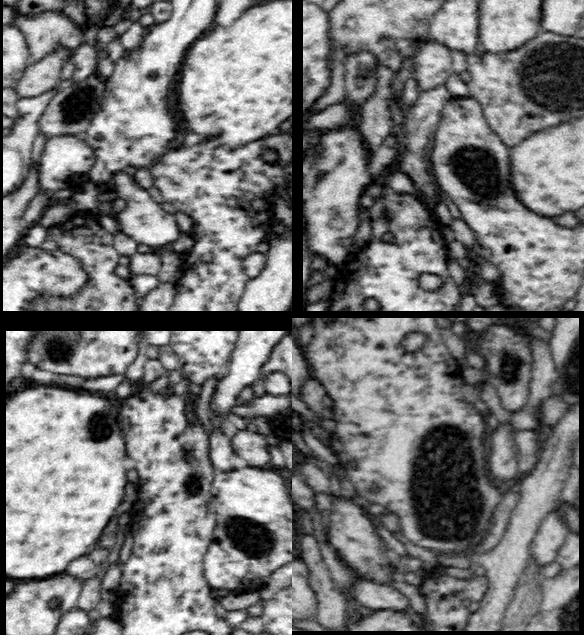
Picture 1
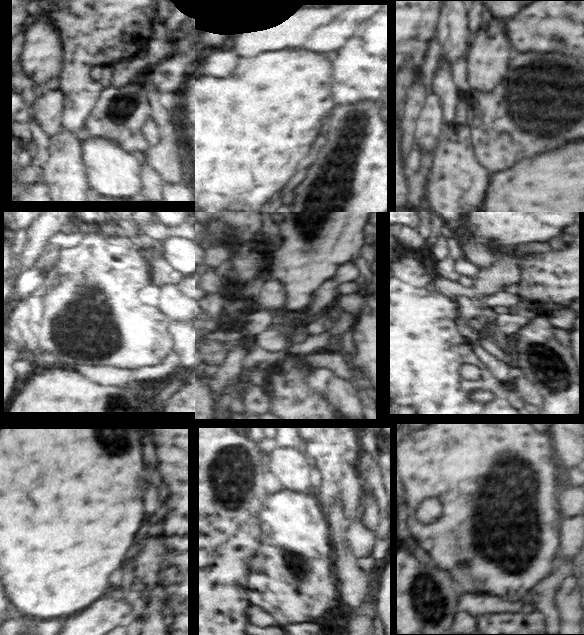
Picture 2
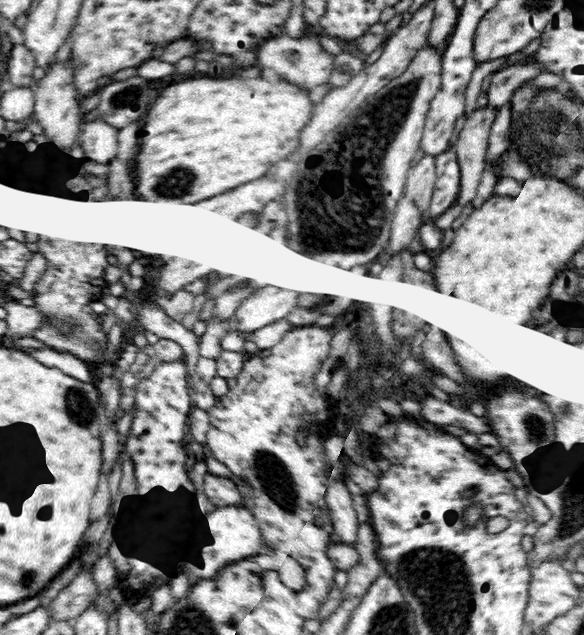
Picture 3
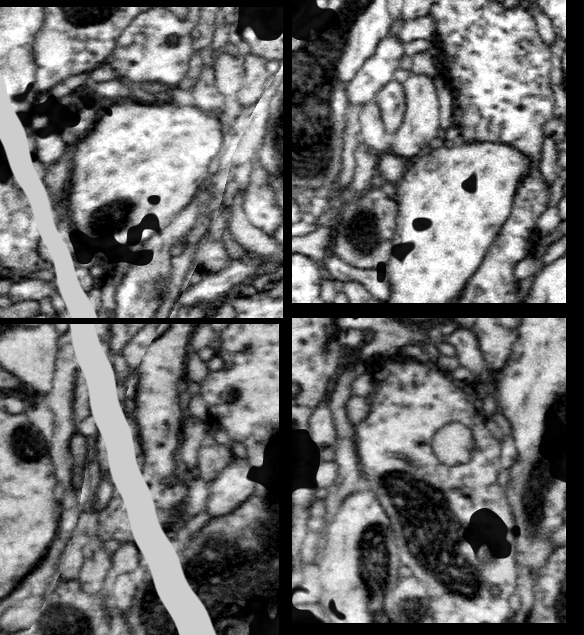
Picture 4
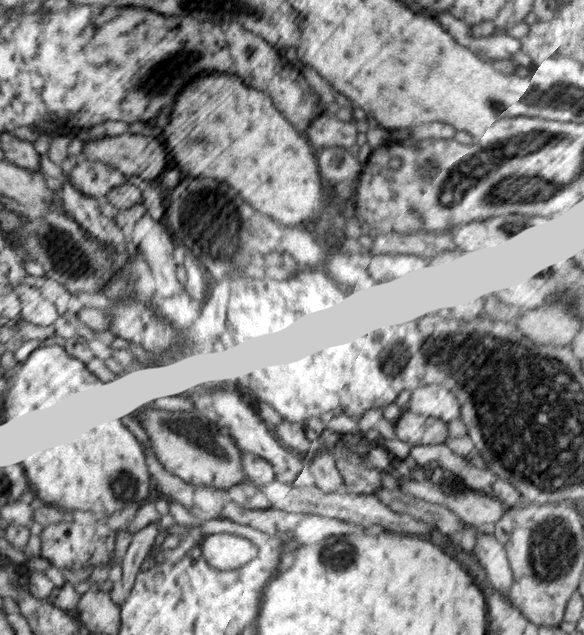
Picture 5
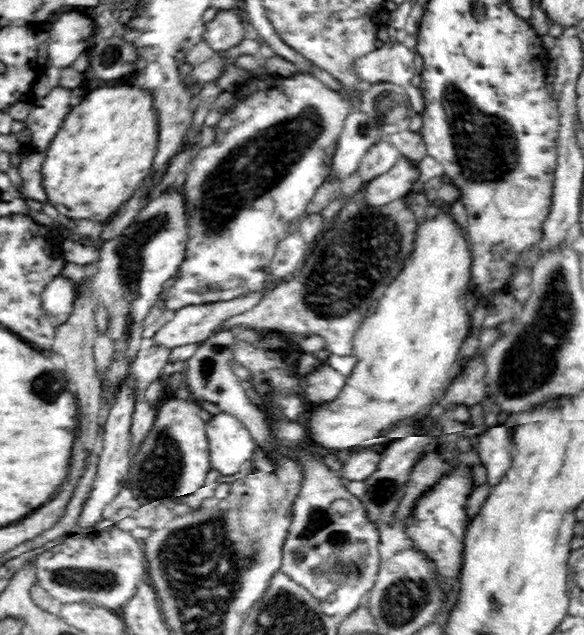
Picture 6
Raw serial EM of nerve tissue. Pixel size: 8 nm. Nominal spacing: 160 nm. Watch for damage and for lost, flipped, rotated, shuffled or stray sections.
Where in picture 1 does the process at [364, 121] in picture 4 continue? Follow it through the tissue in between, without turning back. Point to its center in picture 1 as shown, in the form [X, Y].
[434, 65]

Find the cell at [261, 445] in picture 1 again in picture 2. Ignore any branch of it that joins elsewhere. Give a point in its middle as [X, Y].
[292, 467]

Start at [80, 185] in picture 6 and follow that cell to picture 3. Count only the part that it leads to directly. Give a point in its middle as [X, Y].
[210, 134]

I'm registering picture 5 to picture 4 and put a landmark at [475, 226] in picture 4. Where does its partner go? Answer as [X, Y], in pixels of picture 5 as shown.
[243, 99]

